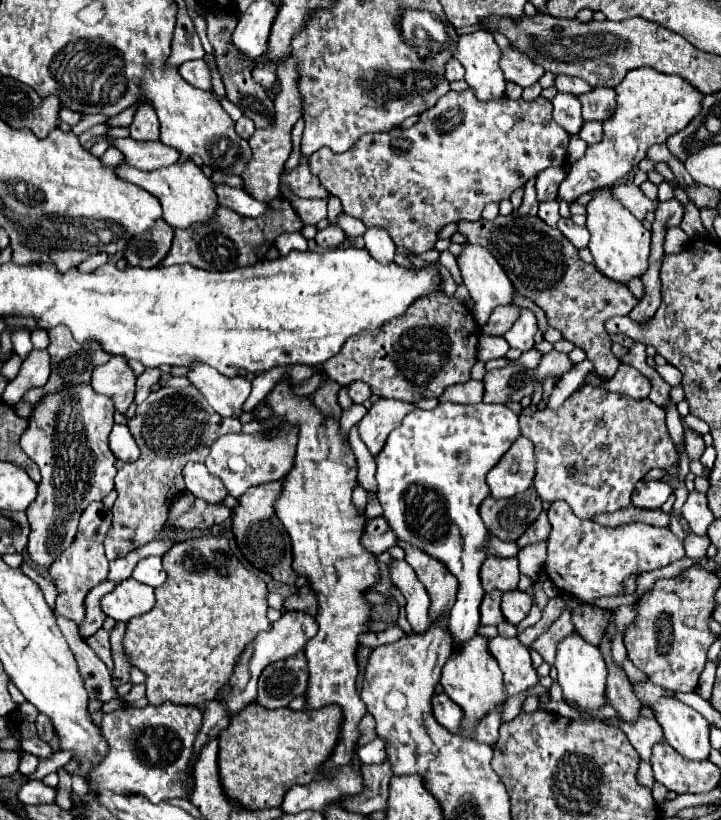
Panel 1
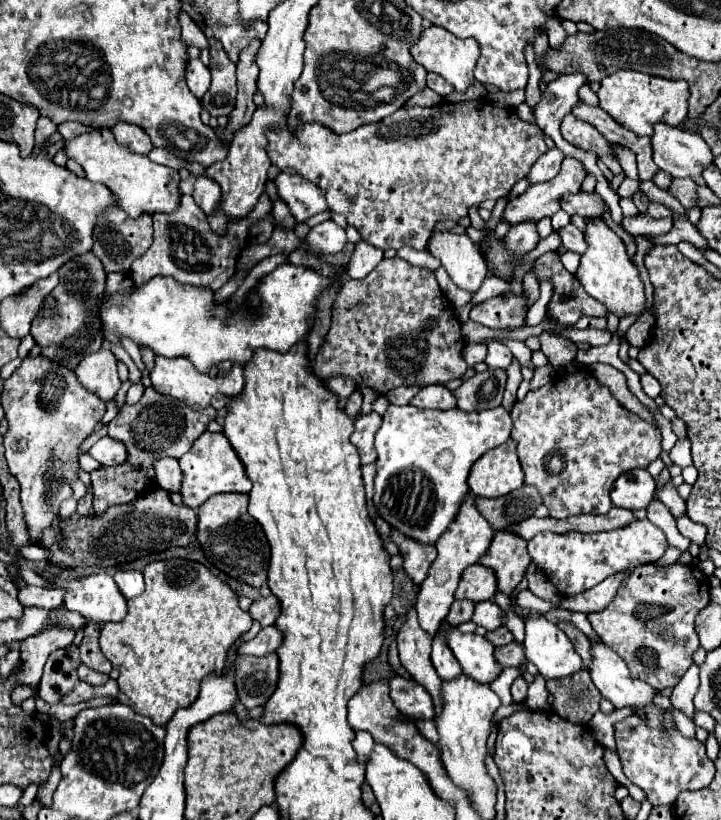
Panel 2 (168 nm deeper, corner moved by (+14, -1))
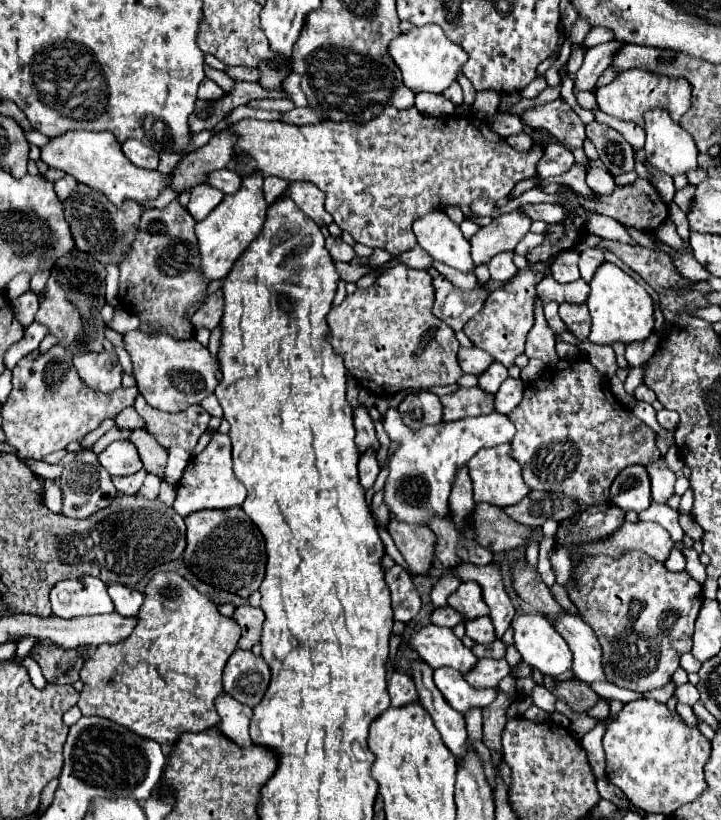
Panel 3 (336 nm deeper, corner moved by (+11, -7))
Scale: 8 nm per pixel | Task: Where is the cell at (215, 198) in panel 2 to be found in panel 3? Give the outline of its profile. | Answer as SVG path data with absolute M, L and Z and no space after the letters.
M201 184L201 186L195 186L191 190L191 198L189 198L189 214L199 222L203 220L219 202L223 200L223 194L221 190L209 186L209 184Z

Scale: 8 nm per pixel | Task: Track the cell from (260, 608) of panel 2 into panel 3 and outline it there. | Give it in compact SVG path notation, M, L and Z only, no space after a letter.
M245 604L245 606L237 606L231 618L241 626L241 638L239 638L239 644L237 644L237 646L239 646L241 650L251 650L251 646L253 646L255 642L259 642L261 624L263 624L263 620L265 620L263 610Z

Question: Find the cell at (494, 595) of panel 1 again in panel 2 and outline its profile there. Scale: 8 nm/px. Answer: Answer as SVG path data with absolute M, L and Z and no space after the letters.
M456 600L456 602L452 604L446 620L448 620L450 624L454 624L454 626L460 626L460 624L464 624L464 622L470 620L470 616L474 614L474 606L476 606L476 604L474 604L472 600Z

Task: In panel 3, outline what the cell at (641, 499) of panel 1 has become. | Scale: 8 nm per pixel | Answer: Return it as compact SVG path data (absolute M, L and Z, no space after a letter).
M629 466L613 480L611 502L623 510L635 510L635 512L649 508L651 488L645 466Z

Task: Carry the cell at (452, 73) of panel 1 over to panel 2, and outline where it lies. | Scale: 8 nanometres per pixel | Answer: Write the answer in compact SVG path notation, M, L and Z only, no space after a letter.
M434 72L428 74L428 88L432 88L434 92L438 92L440 96L446 96L446 94L450 94L454 90L442 76L438 76Z

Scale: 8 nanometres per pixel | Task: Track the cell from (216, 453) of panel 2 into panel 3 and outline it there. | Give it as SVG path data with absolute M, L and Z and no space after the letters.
M213 434L211 442L207 448L199 454L193 456L183 472L183 478L177 482L177 496L173 502L173 510L181 514L183 518L187 514L193 514L197 510L221 510L221 508L233 508L241 506L247 496L245 486L237 480L233 472L233 462L231 462L231 440L227 434Z

